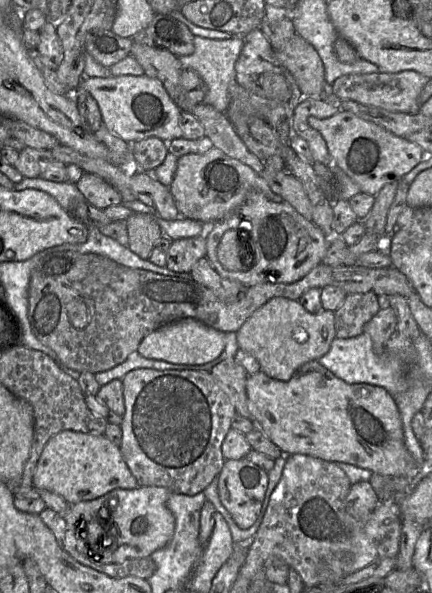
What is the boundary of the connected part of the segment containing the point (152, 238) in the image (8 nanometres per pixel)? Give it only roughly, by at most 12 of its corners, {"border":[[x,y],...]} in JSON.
{"border":[[153,213],[126,219],[127,247],[148,260],[162,237]]}

